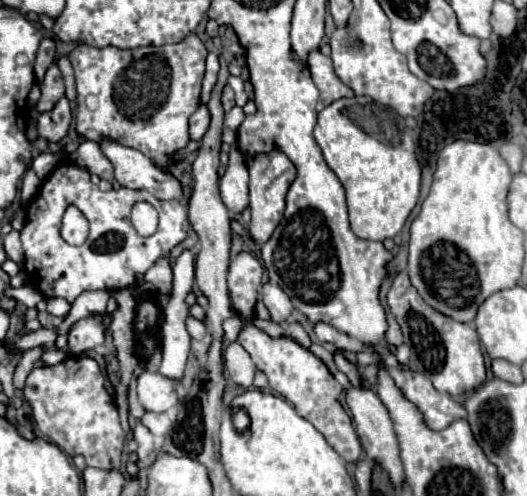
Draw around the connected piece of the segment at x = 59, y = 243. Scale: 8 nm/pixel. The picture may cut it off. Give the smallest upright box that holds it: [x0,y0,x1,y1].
[20,164,190,302]

